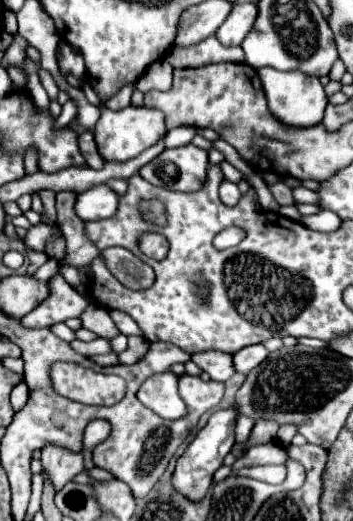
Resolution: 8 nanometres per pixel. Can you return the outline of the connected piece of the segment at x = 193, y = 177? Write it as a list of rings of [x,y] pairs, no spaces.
[[[188,144],[164,150],[158,158],[140,168],[140,176],[154,184],[176,192],[198,192],[206,182],[208,152]]]

